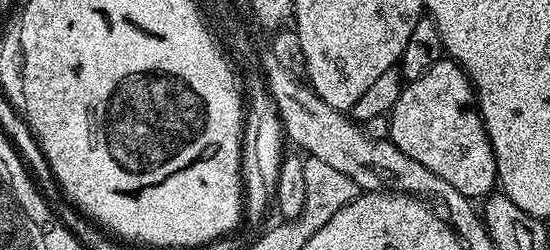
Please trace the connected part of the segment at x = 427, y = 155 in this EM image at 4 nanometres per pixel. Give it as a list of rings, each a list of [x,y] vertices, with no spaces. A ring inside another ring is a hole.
[[[442,56],[431,68],[402,85],[389,123],[388,141],[394,142],[399,152],[407,152],[411,160],[419,160],[423,168],[431,168],[451,188],[459,188],[471,200],[494,193],[498,185],[495,156],[483,120],[475,109],[473,83],[458,62]]]

